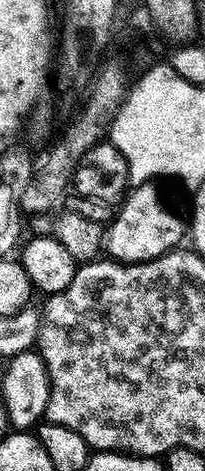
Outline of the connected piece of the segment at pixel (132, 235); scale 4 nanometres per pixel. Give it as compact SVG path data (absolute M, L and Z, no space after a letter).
M154 183L137 184L128 191L105 232L105 248L110 259L124 264L140 264L172 251L184 243L185 220L163 201Z

